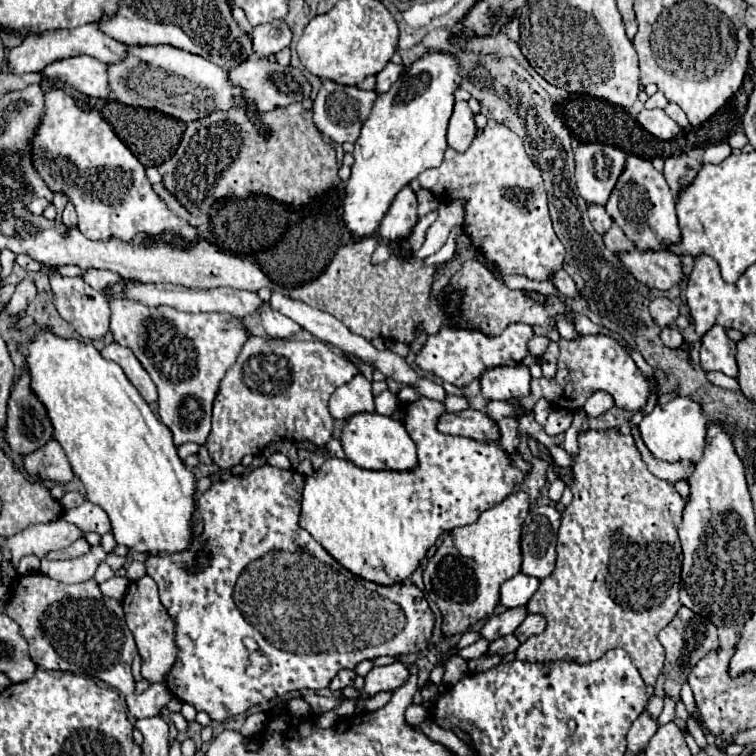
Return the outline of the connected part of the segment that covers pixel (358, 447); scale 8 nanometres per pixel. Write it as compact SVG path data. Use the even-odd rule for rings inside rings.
M378 412L354 414L346 420L342 436L342 450L346 458L366 470L408 470L416 468L416 446L408 436L406 428L392 416L382 416Z

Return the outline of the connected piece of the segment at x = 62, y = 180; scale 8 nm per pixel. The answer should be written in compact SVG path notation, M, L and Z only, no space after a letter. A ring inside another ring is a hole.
M52 88L50 92L46 92L46 114L32 140L32 146L34 146L32 160L36 164L36 170L54 192L62 190L74 202L78 212L78 228L84 236L92 240L106 240L108 236L114 234L120 240L132 240L136 232L148 232L150 236L160 236L168 230L174 230L186 242L196 240L196 228L186 224L182 218L176 218L168 210L168 206L154 194L152 186L148 184L148 178L144 176L144 166L112 132L110 124L98 114L98 110L90 110L90 112L80 110L64 90Z

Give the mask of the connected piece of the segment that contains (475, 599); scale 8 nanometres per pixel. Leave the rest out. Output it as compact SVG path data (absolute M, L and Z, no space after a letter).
M514 492L502 504L486 510L474 524L454 528L438 546L424 568L426 594L440 606L444 634L466 632L474 622L490 618L500 602L500 586L516 576L522 566L520 530L528 516L528 494Z

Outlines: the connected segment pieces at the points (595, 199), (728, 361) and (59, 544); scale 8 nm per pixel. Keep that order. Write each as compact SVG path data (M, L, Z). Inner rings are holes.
M578 144L574 150L574 178L580 196L588 204L606 204L624 170L626 154L606 144Z
M712 326L702 336L700 346L700 366L702 370L720 370L726 376L738 376L736 364L736 344L726 336L722 326Z
M48 522L36 524L22 530L20 534L6 538L6 546L10 548L14 560L24 558L26 554L36 554L38 558L44 558L46 552L66 548L80 538L84 538L84 532L78 526L70 522Z

